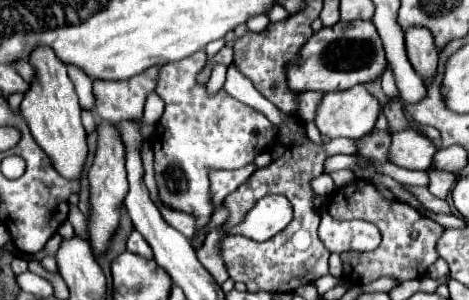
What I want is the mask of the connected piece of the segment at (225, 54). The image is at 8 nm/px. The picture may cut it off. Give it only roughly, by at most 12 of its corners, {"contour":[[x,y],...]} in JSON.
{"contour":[[222,47],[214,59],[208,59],[204,79],[210,77],[212,63],[230,65],[234,61],[232,47]]}

